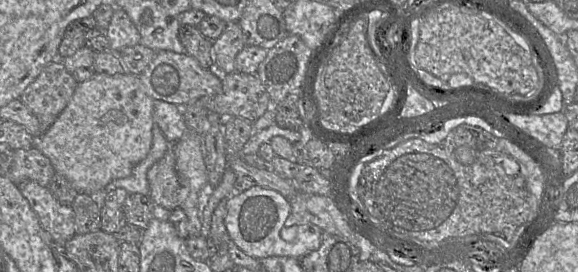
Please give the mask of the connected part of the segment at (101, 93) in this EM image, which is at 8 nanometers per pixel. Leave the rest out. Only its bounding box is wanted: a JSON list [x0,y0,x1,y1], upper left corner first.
[35,73,154,195]

